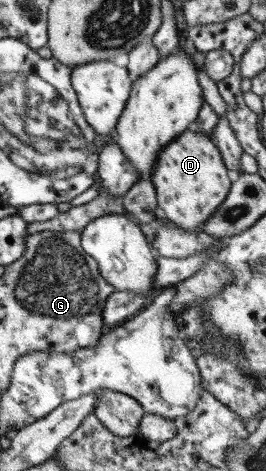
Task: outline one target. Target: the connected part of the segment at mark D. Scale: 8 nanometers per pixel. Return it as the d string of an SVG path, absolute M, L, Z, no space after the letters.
M187 130L159 152L150 182L160 215L184 231L193 231L225 200L231 179L212 140L199 131Z

